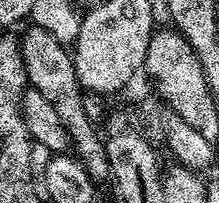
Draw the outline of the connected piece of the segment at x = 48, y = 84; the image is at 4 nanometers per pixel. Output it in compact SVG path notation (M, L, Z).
M31 24L20 37L21 55L25 63L25 73L29 86L40 92L40 95L52 103L60 123L68 131L71 148L82 162L90 177L96 183L107 182L110 178L105 140L94 127L95 122L85 114L83 88L76 75L74 59L71 52L58 40L53 39L44 28Z

